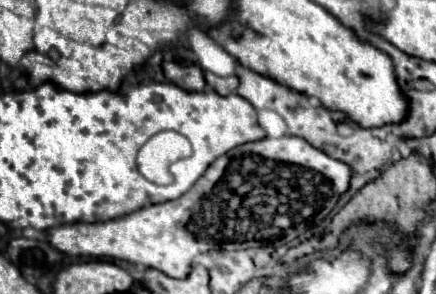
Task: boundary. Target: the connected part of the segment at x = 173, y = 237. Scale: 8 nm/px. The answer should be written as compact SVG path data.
M300 136L264 138L232 148L228 154L216 158L200 180L178 200L146 206L134 214L118 220L98 224L64 224L48 232L48 242L70 256L114 258L144 268L154 268L172 278L186 278L192 270L194 258L210 250L234 252L248 248L262 248L268 244L298 244L306 238L320 236L332 220L332 210L338 198L348 192L352 166L314 148Z

